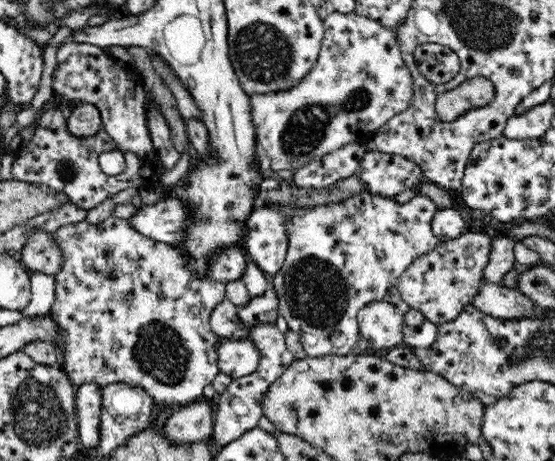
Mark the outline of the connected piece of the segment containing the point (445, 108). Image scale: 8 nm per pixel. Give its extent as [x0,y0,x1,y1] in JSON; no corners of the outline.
[435,76,496,121]

